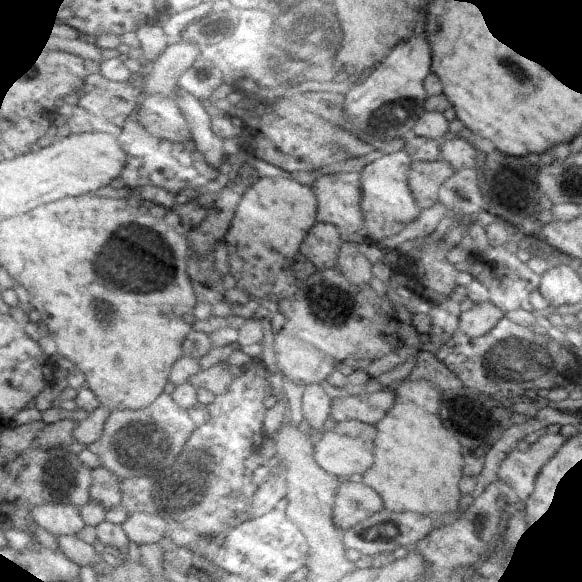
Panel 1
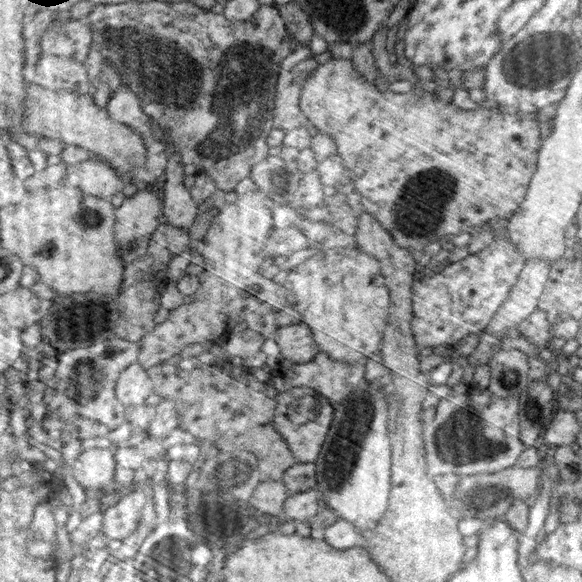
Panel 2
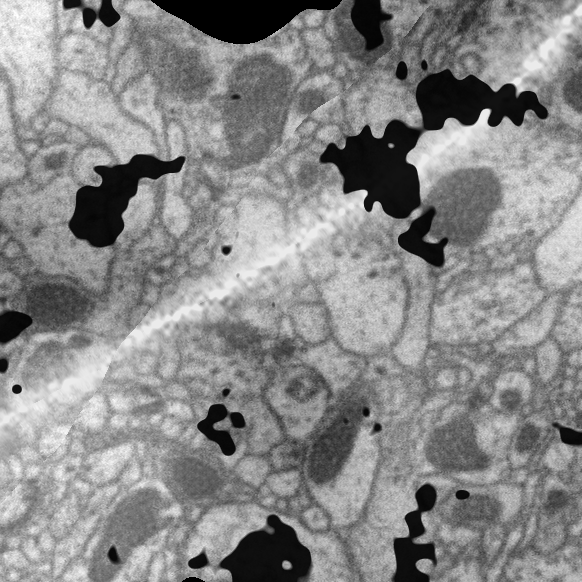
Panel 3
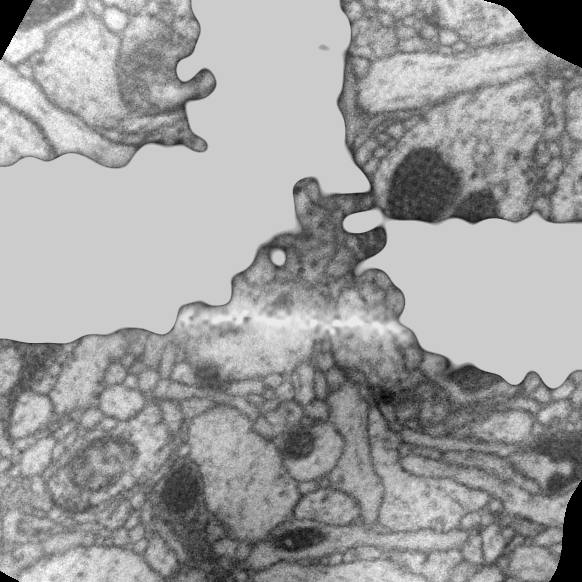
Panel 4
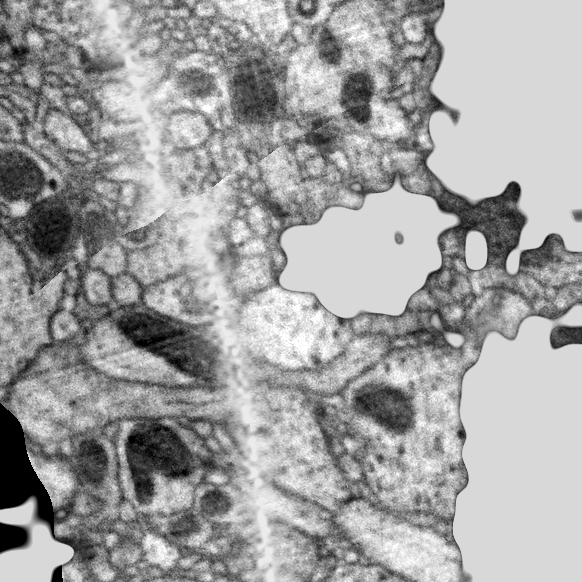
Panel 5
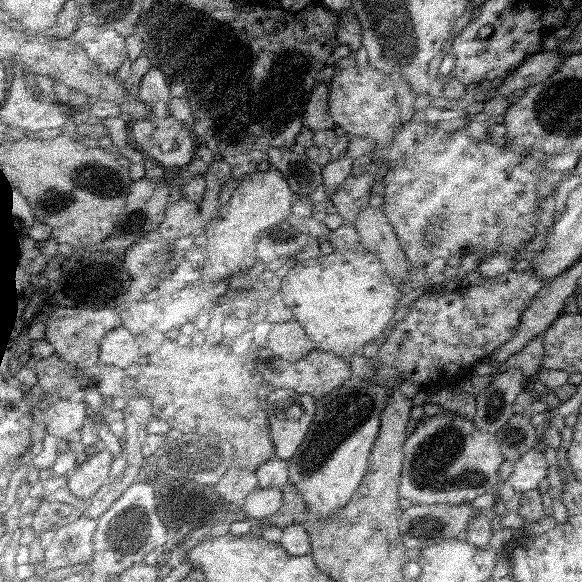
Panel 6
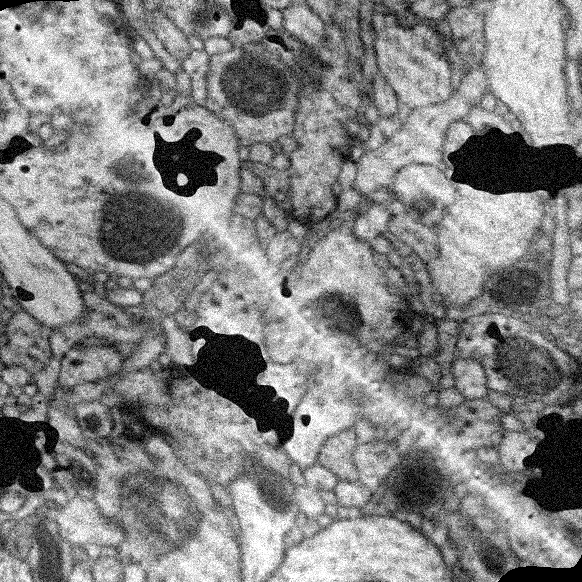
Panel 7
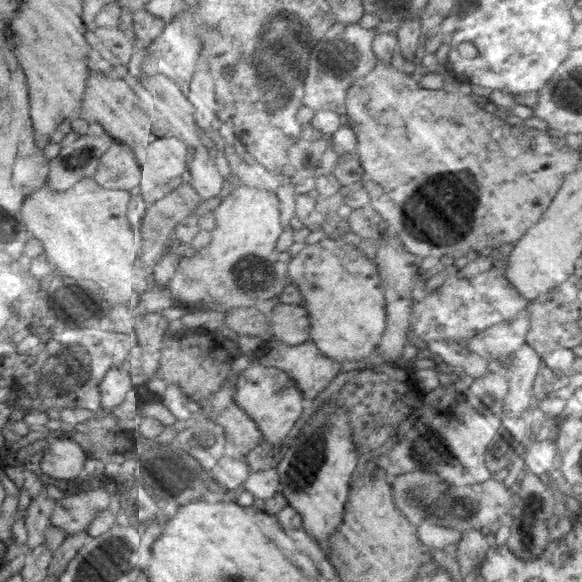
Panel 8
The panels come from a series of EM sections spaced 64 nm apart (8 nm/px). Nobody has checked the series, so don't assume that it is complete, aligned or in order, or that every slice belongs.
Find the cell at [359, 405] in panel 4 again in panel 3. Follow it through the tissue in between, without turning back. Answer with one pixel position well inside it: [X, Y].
[83, 102]

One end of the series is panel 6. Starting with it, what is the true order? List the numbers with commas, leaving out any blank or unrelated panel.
6, 5, 2, 3, 8, 1, 7, 4

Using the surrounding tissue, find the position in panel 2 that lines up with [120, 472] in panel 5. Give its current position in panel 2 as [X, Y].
[485, 470]

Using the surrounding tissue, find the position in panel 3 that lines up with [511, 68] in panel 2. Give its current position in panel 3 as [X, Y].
[571, 89]

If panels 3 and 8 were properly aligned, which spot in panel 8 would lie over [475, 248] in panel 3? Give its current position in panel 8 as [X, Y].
[453, 248]

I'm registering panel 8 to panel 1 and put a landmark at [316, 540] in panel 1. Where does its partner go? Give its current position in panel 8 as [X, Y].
[133, 117]

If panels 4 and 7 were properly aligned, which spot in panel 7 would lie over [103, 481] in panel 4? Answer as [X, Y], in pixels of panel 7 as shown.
[546, 359]

